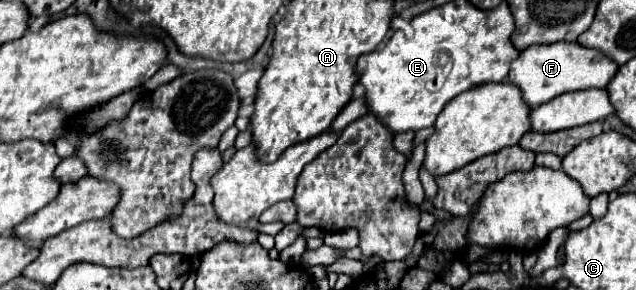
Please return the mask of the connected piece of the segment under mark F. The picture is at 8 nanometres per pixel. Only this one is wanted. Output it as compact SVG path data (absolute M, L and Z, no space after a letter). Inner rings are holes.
M557 42L551 46L529 46L523 50L513 62L507 80L515 84L521 90L523 100L537 108L549 100L553 100L559 94L575 92L575 90L589 90L589 88L605 88L609 80L617 72L617 64L607 56L603 56L599 50L583 48L577 42Z

